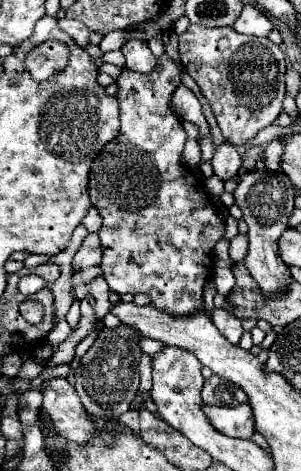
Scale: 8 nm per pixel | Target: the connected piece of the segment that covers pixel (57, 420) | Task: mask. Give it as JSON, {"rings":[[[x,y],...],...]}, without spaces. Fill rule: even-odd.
{"rings":[[[52,377],[48,379],[48,385],[42,395],[42,411],[52,419],[56,433],[74,443],[86,445],[94,435],[96,427],[88,417],[74,387],[62,377]]]}

